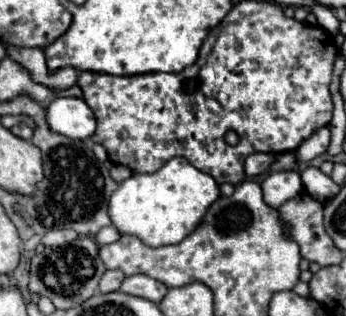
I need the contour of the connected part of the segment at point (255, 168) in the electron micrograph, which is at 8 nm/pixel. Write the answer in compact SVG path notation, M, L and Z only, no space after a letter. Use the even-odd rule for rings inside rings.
M251 154L247 160L245 160L245 174L247 176L257 176L257 174L263 174L271 164L273 164L273 156L271 154Z

